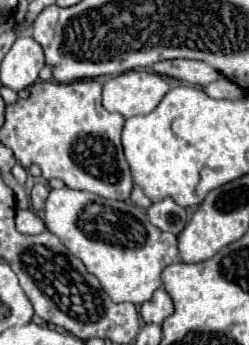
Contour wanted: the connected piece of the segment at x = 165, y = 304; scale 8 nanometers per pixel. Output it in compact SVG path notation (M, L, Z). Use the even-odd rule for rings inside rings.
M159 287L153 293L153 297L141 305L141 317L145 323L161 325L171 313L173 313L173 301L163 287Z

